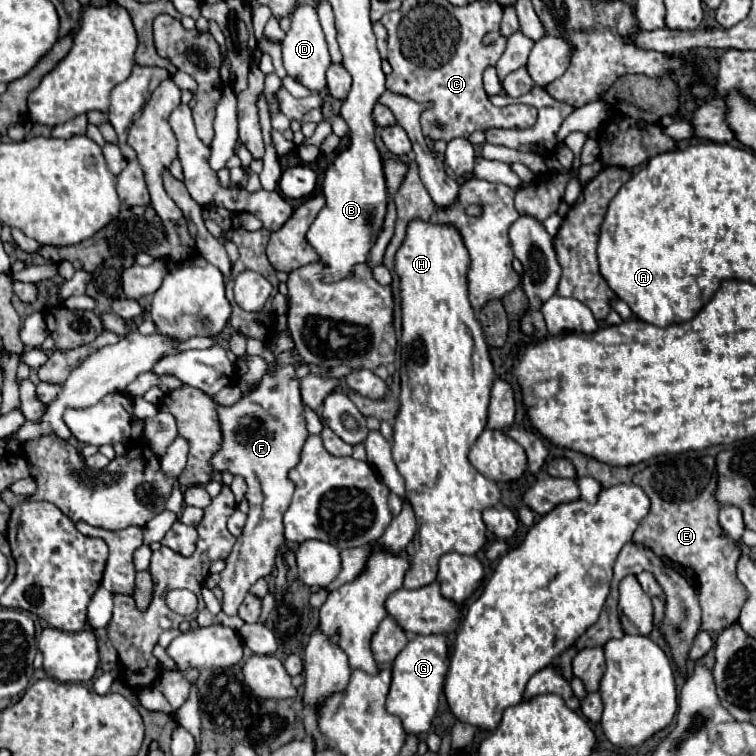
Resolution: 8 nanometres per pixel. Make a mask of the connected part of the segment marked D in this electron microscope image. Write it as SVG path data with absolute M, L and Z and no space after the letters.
M297 6L295 12L291 14L291 28L283 38L283 64L287 74L301 82L305 88L311 92L321 92L327 88L325 72L331 64L331 56L327 50L327 42L317 18L317 10L313 6Z

